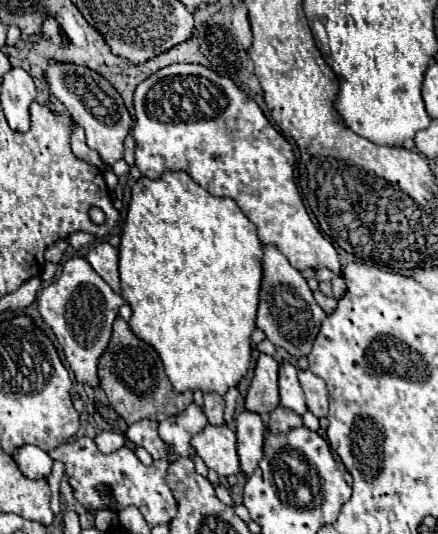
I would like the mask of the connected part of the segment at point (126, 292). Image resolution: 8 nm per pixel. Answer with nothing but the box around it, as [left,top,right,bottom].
[119,173,263,395]

